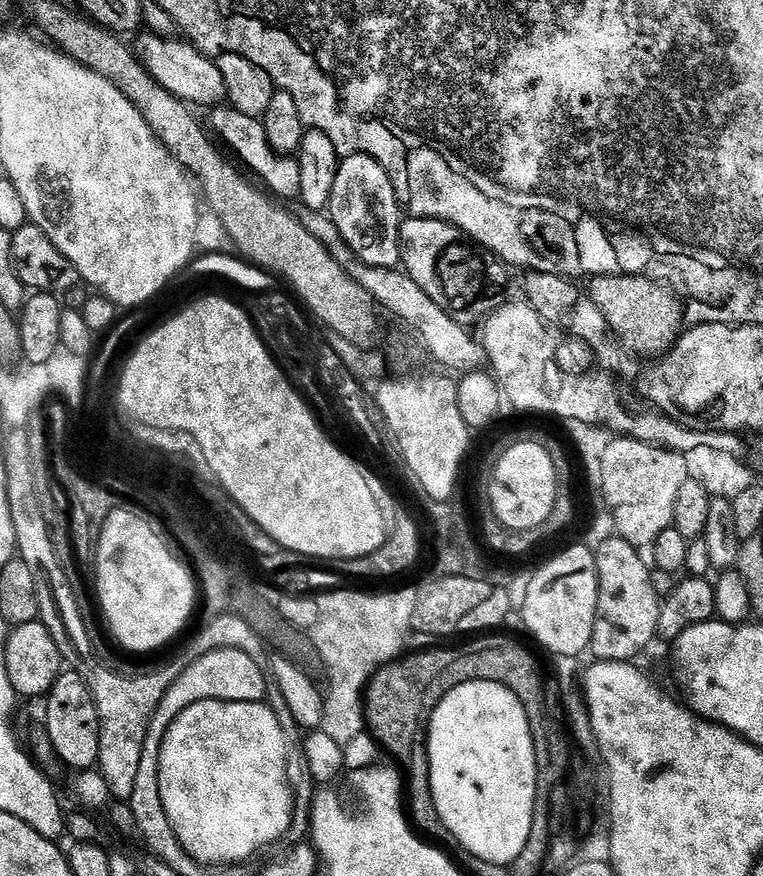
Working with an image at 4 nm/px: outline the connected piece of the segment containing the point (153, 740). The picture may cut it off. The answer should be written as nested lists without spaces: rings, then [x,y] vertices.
[[[218,648],[198,657],[182,670],[182,674],[178,675],[177,680],[166,690],[165,696],[153,714],[138,768],[160,768],[160,751],[162,742],[166,738],[166,730],[170,730],[174,718],[178,718],[178,714],[182,714],[186,706],[194,706],[194,702],[203,700],[229,700],[258,704],[265,699],[266,694],[265,672],[260,670],[258,663],[254,662],[254,659],[242,649]]]

